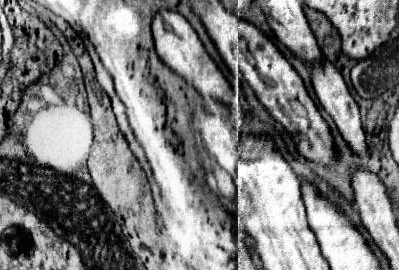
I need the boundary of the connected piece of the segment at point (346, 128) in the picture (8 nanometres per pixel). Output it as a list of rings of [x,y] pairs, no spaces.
[[[324,61],[320,67],[314,67],[314,65],[306,65],[306,67],[312,73],[312,85],[320,99],[320,105],[334,119],[352,155],[368,155],[370,149],[360,123],[358,103],[350,95],[340,71],[330,61]]]

